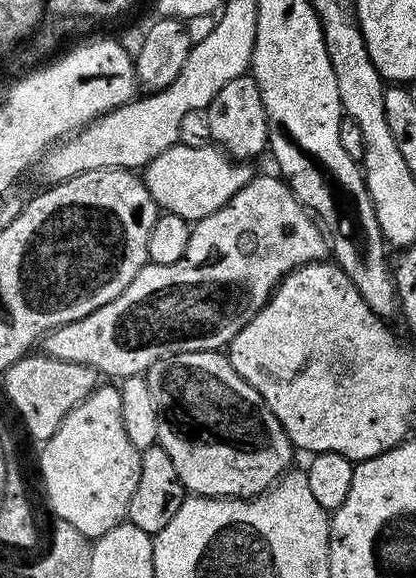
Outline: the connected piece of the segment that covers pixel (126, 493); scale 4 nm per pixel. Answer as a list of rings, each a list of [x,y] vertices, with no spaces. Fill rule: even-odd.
[[[96,385],[94,392],[85,400],[81,400],[81,404],[77,404],[67,413],[65,420],[61,420],[61,424],[57,428],[57,432],[53,432],[53,436],[48,442],[42,443],[41,450],[43,455],[39,458],[39,470],[43,473],[43,490],[47,493],[47,502],[51,505],[51,510],[56,515],[58,521],[73,524],[73,528],[77,528],[77,532],[81,532],[88,540],[100,538],[105,532],[109,532],[109,528],[113,528],[117,523],[124,521],[127,517],[127,509],[129,508],[129,500],[133,500],[133,488],[137,488],[137,476],[141,472],[141,464],[139,463],[140,450],[135,447],[133,440],[129,440],[129,435],[125,432],[125,420],[121,416],[121,392],[119,386],[103,386]]]

